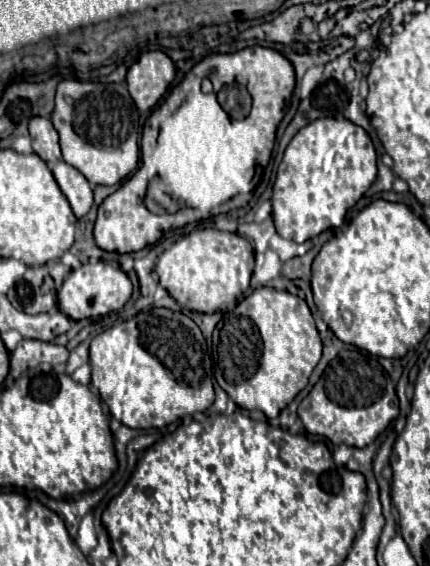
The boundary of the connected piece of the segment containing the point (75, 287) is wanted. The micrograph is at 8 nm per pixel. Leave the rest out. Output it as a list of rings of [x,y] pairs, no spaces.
[[[99,260],[83,264],[81,268],[73,270],[67,276],[67,280],[63,282],[63,286],[59,290],[59,308],[73,320],[105,316],[109,312],[121,310],[127,304],[127,300],[131,298],[131,292],[133,292],[133,284],[119,265],[116,263],[105,264]]]

